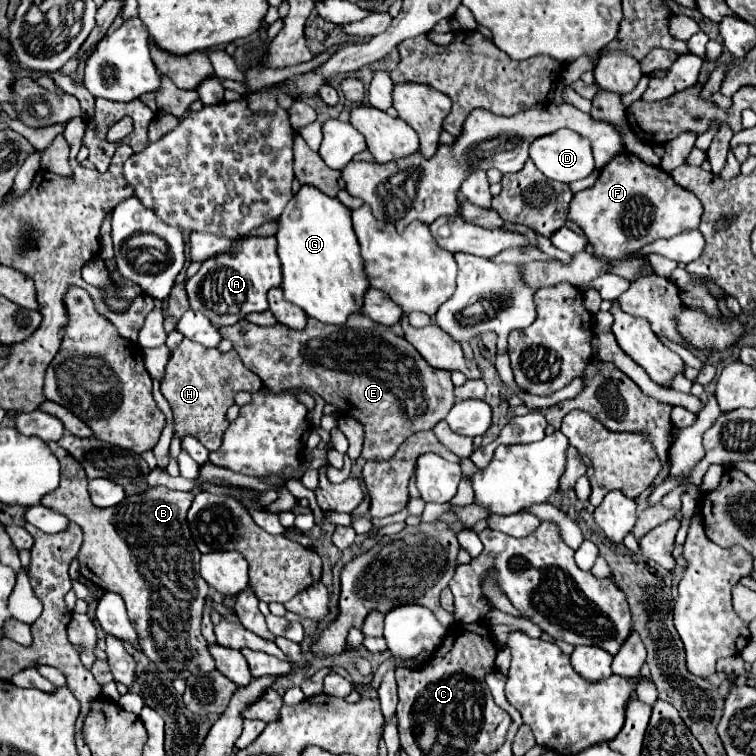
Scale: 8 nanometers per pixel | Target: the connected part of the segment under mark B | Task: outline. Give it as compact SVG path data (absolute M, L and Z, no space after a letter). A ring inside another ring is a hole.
M49 444L53 454L61 462L61 484L55 492L43 496L41 504L53 508L55 512L65 514L71 522L79 524L83 530L83 546L77 554L79 572L83 578L91 580L103 590L115 592L123 598L127 616L137 630L139 646L143 648L145 656L167 674L169 680L175 678L189 678L197 672L211 672L215 670L215 662L209 654L209 644L201 634L201 618L203 618L203 604L209 596L209 584L199 576L199 550L191 540L191 532L187 526L187 510L193 502L191 492L177 492L165 486L149 488L143 494L135 494L123 500L123 504L115 508L101 510L91 504L87 494L87 476L83 466L61 446Z

